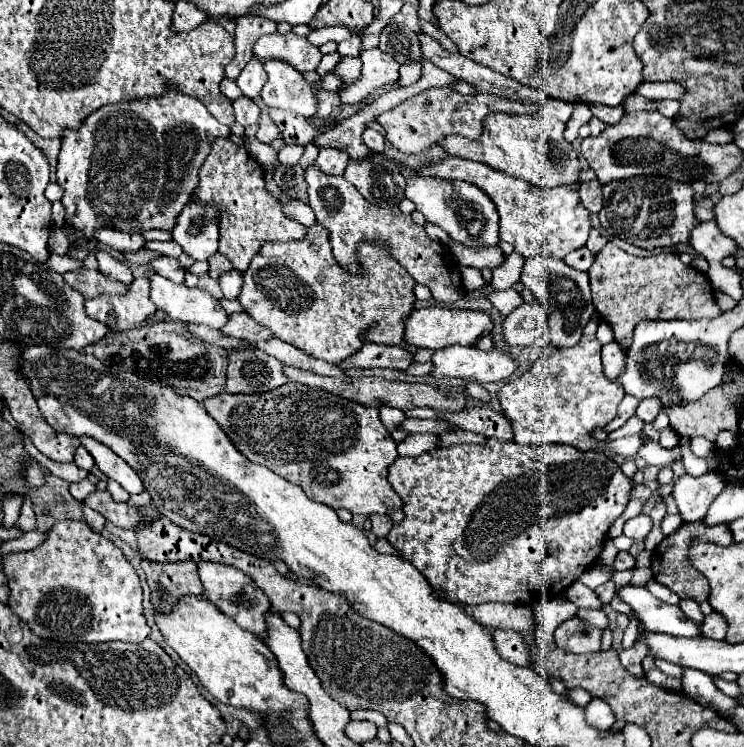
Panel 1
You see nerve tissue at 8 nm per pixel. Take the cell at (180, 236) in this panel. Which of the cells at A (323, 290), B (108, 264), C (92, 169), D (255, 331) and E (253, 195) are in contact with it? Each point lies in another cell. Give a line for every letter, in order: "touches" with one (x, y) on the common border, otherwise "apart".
A: apart
B: apart
C: touches (180, 213)
D: apart
E: touches (218, 220)

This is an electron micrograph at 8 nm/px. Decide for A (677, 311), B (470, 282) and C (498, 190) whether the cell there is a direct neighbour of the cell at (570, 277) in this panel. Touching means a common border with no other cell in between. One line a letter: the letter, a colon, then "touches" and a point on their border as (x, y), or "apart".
A: touches (590, 292)
B: apart
C: touches (545, 255)

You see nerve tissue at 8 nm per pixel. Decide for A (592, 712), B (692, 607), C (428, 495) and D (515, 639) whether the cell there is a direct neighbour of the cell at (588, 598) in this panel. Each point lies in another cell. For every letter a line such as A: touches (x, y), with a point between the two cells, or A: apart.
A: apart
B: apart
C: touches (569, 585)
D: apart

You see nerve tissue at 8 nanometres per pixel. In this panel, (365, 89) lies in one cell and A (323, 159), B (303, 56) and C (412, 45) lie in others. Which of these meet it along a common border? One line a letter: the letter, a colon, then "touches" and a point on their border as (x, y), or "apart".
A: apart
B: apart
C: touches (389, 54)

